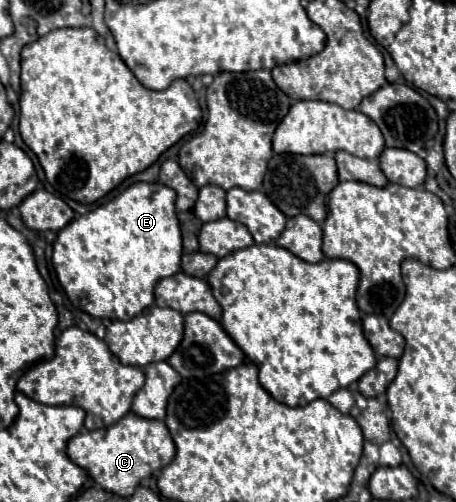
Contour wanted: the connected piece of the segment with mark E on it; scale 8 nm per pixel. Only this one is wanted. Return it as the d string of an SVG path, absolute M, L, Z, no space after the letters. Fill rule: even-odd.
M137 182L125 192L109 200L107 204L71 220L63 230L59 230L53 244L53 266L57 278L71 300L73 306L81 308L93 318L109 320L131 320L147 306L153 304L153 288L161 278L173 276L181 270L181 224L175 210L175 192L165 184Z

